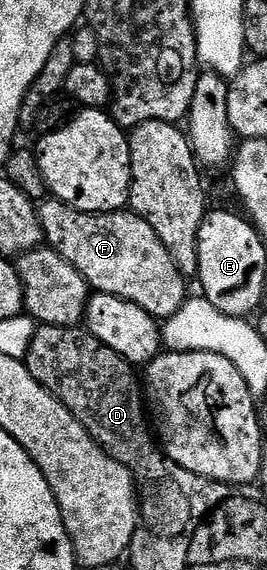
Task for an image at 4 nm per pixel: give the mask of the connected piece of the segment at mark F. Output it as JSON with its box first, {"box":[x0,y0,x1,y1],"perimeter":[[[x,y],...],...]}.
{"box":[39,199,187,319],"perimeter":[[[56,199],[46,200],[39,212],[48,248],[67,259],[83,275],[90,290],[122,297],[158,319],[173,317],[184,307],[187,278],[171,259],[167,247],[163,247],[159,235],[136,213],[81,213]]]}

